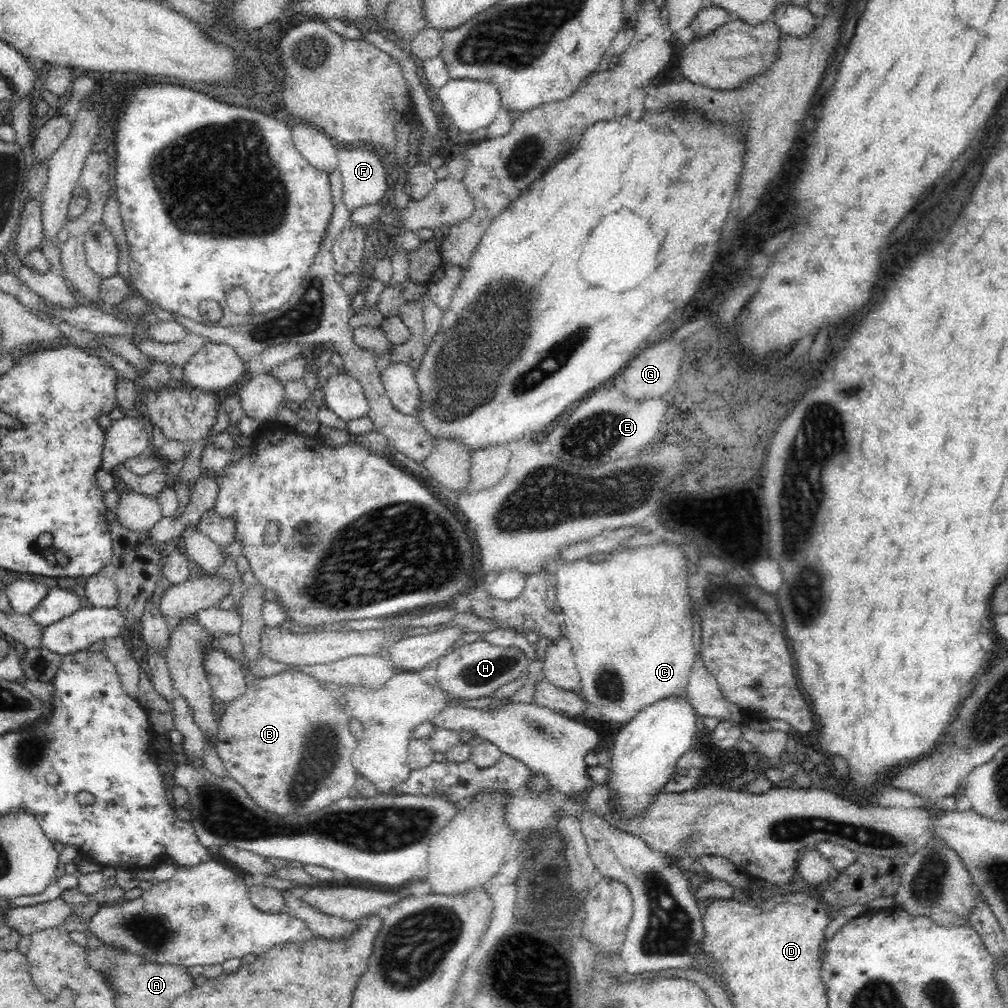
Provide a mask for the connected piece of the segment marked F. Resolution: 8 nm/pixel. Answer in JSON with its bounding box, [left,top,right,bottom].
[337,146,388,214]

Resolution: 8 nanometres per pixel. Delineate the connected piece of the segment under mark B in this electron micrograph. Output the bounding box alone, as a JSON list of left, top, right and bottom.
[215,668,357,817]

